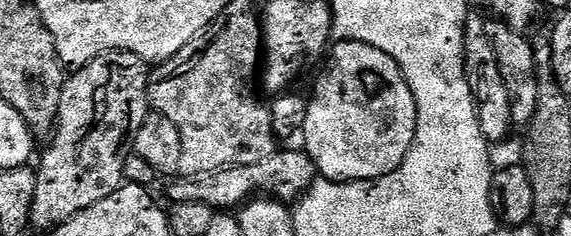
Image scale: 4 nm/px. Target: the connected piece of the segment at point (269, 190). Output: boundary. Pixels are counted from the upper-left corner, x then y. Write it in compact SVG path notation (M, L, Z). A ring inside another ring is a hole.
M278 150L271 154L271 158L263 158L263 162L238 168L225 168L211 176L174 179L170 183L174 184L169 188L169 196L173 204L203 202L215 210L237 210L258 194L264 194L266 197L282 202L297 200L312 186L313 179L318 179L318 176L319 173L312 158L303 150L297 150L297 152Z

